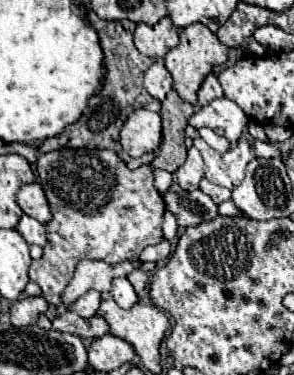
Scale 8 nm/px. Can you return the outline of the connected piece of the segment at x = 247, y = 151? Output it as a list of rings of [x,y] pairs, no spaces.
[[[200,137],[194,139],[194,147],[204,159],[206,179],[226,189],[234,189],[244,179],[246,165],[256,159],[254,147],[246,139],[238,139],[238,143],[232,145],[226,153],[218,153]]]

